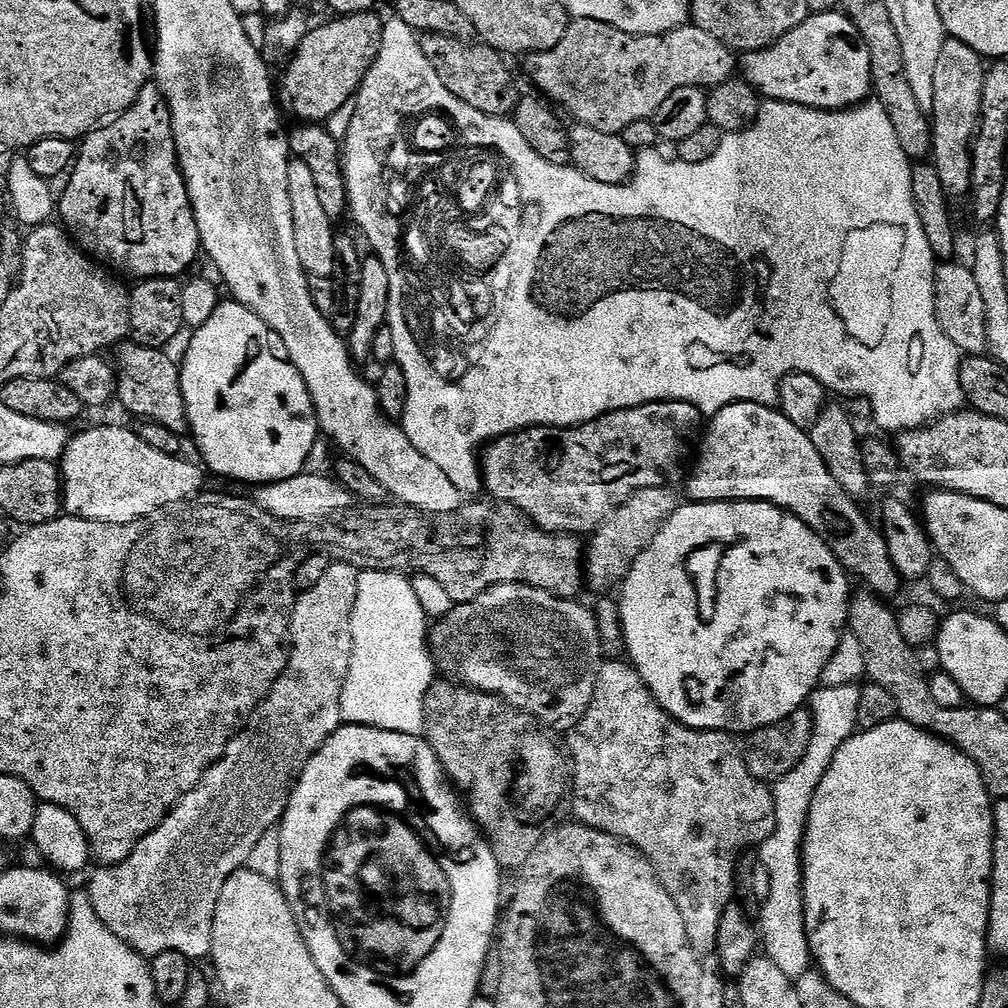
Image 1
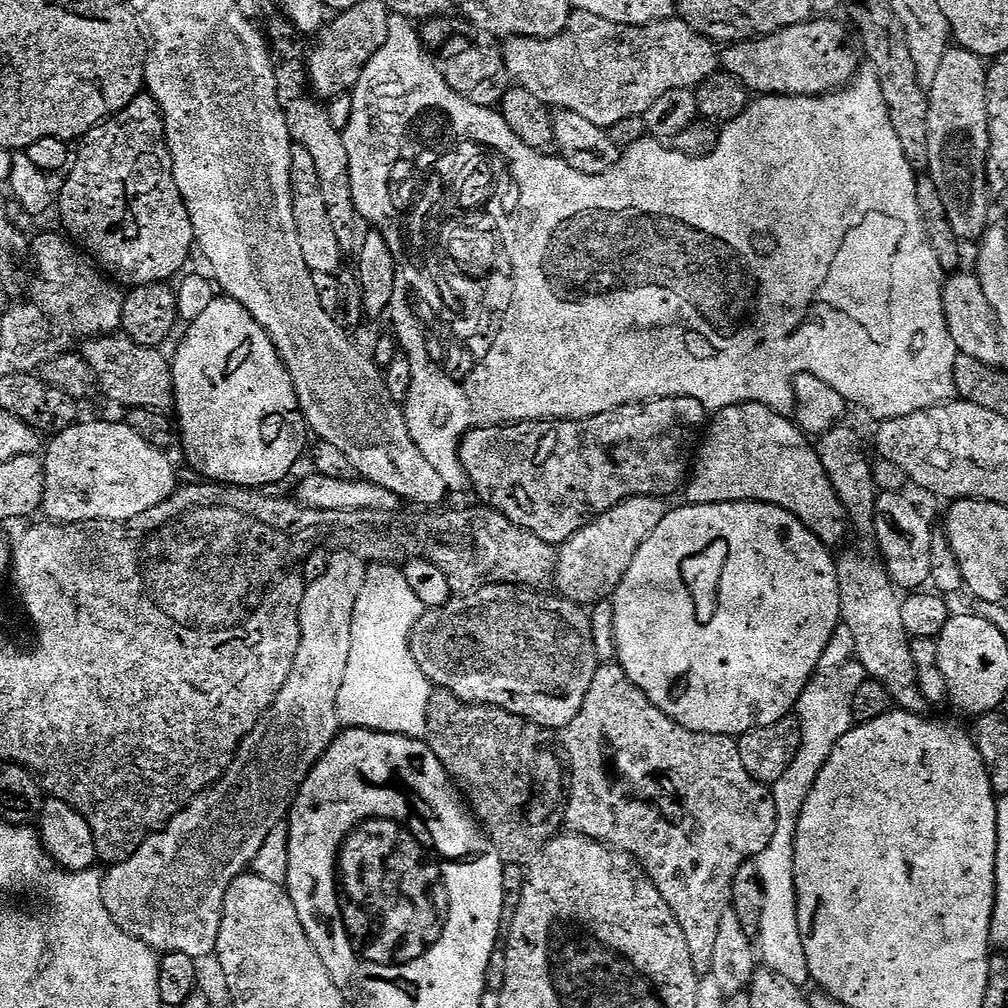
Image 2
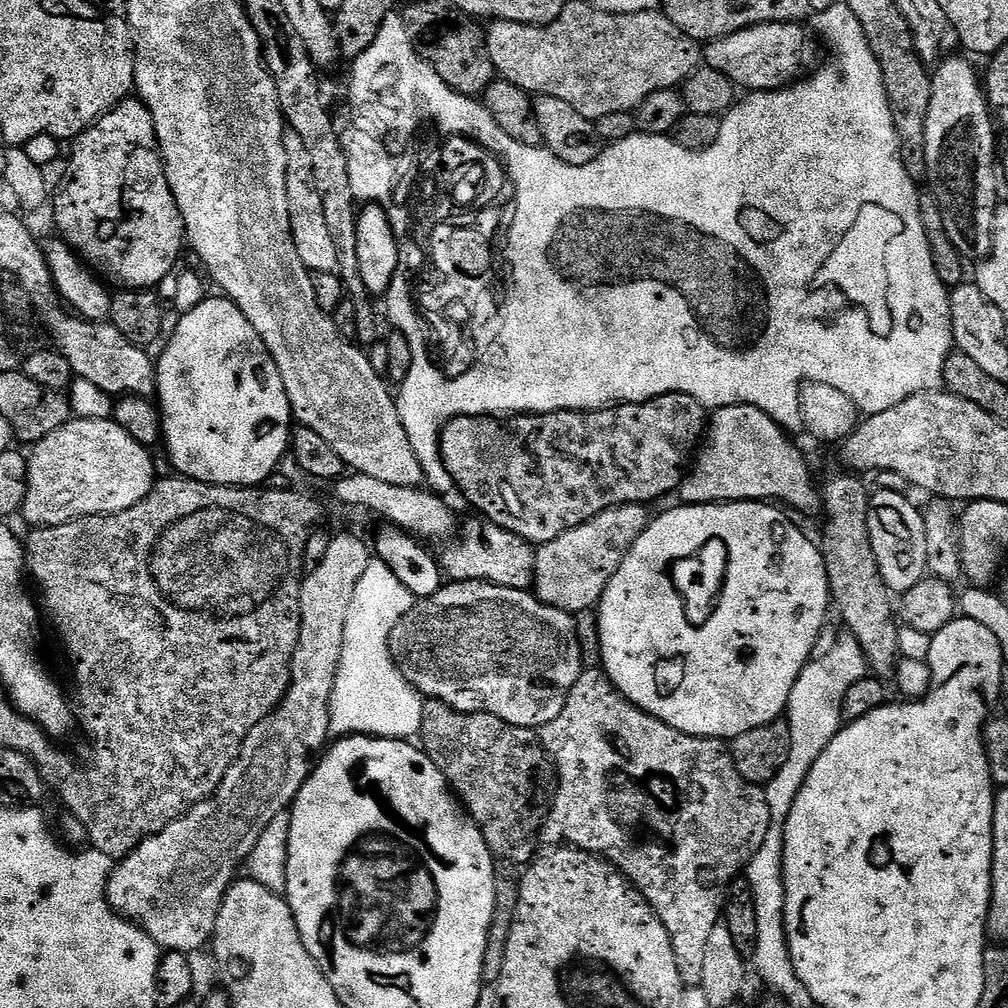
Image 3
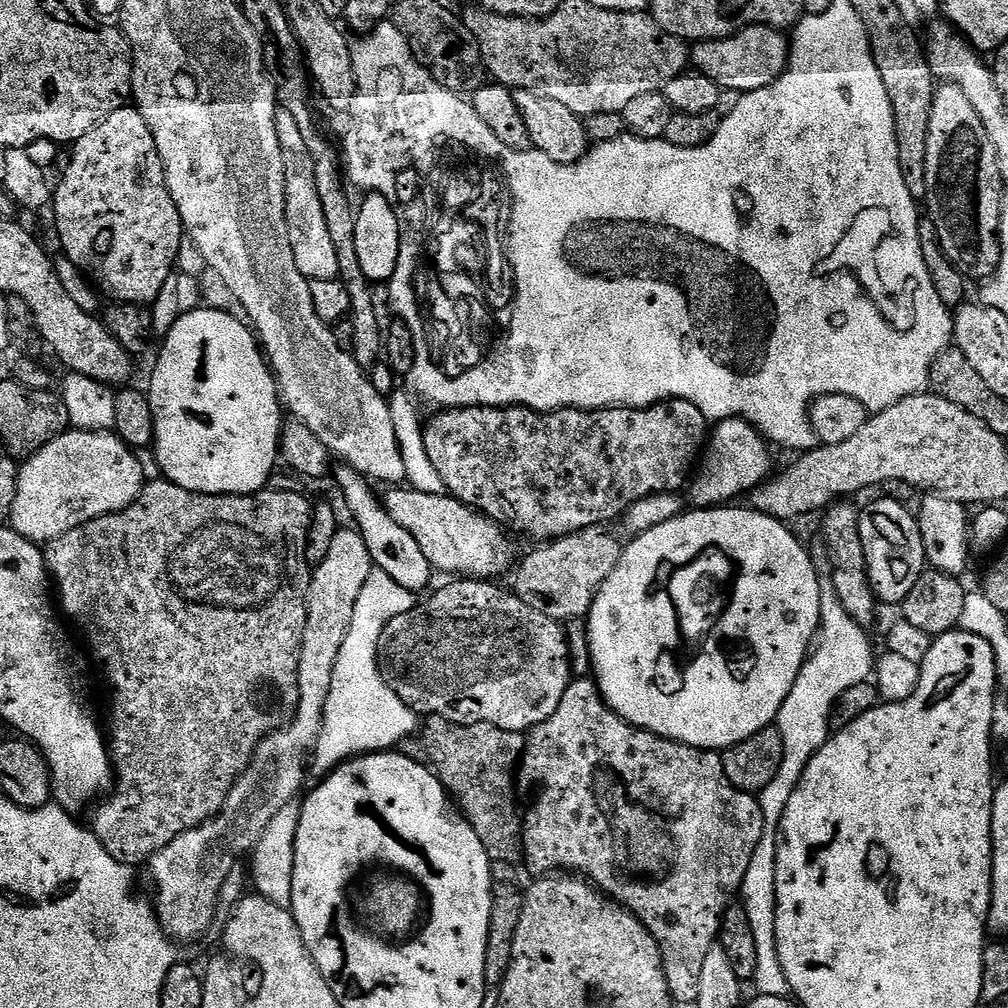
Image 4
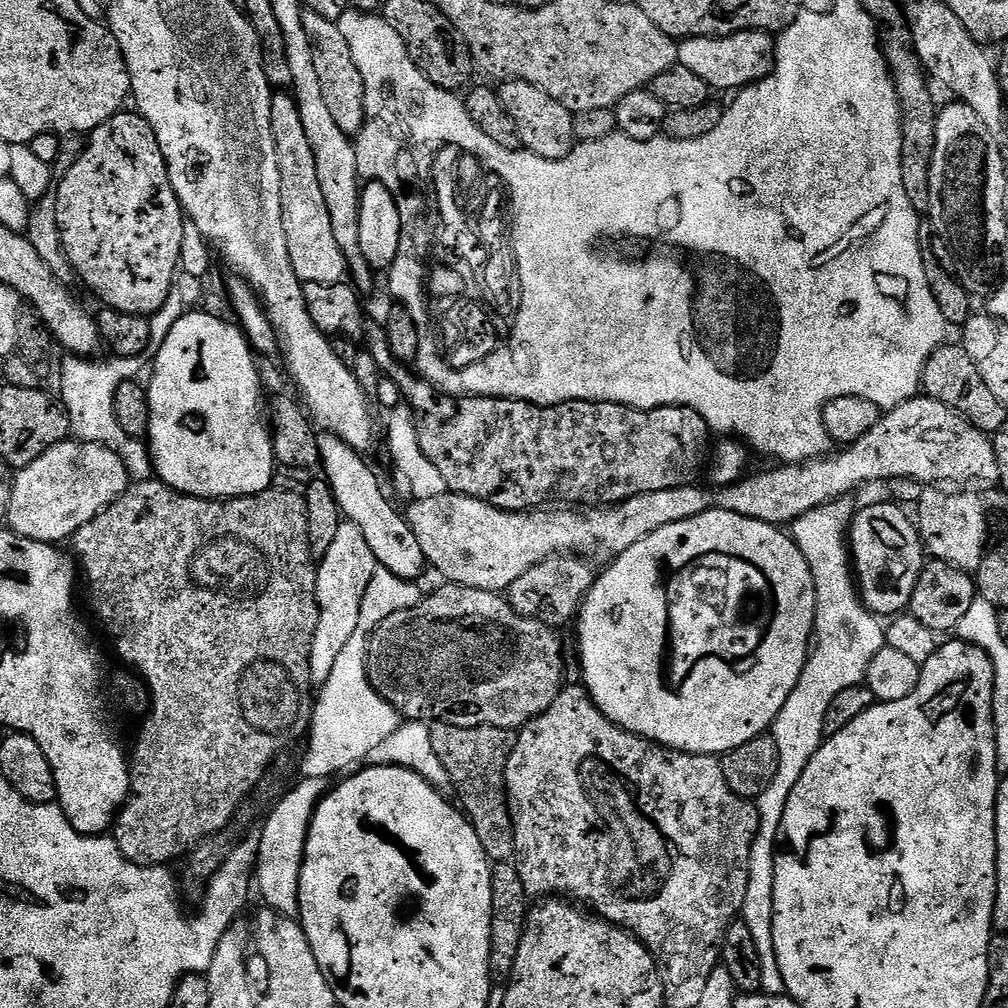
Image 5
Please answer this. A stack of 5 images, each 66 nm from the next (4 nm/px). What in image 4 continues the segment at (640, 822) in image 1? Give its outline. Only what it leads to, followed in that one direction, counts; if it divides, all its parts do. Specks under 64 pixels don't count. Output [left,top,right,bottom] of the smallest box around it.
[518,679,764,1005]

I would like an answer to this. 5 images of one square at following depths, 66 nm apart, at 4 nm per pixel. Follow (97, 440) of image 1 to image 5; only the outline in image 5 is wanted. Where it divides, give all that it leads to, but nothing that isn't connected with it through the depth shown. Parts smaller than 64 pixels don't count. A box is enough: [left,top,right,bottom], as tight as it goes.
[6,438,129,546]

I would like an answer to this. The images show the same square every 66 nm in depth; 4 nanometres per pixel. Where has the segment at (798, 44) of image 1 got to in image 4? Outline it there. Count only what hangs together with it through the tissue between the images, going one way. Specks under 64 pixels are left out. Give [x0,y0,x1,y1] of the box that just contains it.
[690,24,790,94]

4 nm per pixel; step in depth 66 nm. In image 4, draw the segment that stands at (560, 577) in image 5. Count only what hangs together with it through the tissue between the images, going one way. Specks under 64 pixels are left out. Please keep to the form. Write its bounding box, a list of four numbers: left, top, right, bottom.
[514,526,625,622]

